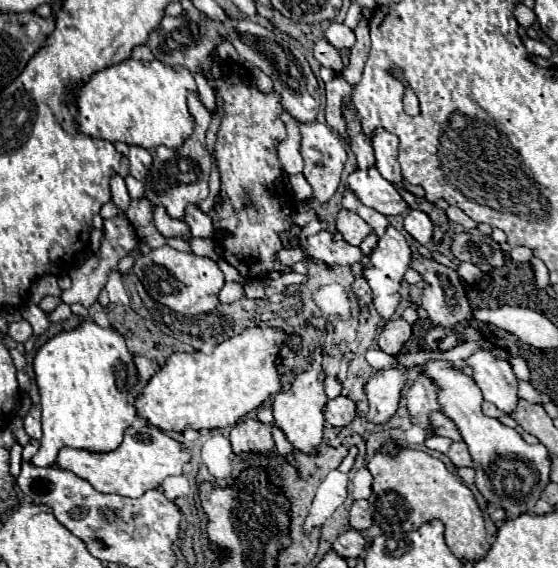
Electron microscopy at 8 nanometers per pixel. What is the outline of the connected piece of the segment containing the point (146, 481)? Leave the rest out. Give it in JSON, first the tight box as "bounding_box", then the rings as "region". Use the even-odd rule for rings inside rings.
{"bounding_box":[56,425,190,497],"region":[[[144,425],[142,429],[128,427],[124,431],[122,445],[110,453],[90,453],[90,451],[64,447],[58,455],[56,465],[76,473],[78,477],[84,477],[100,493],[142,497],[148,489],[158,489],[166,477],[182,475],[184,471],[182,467],[188,461],[190,461],[190,451],[182,443],[168,437],[158,427]]]}

